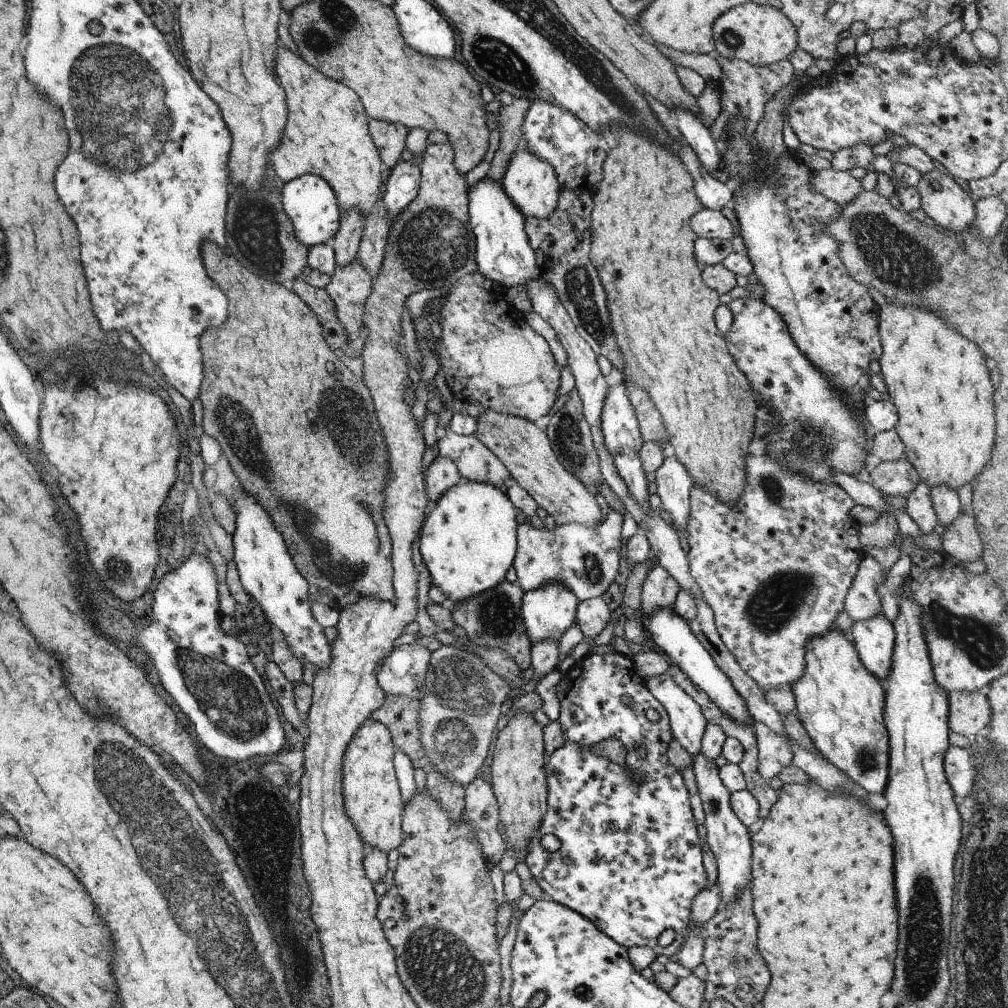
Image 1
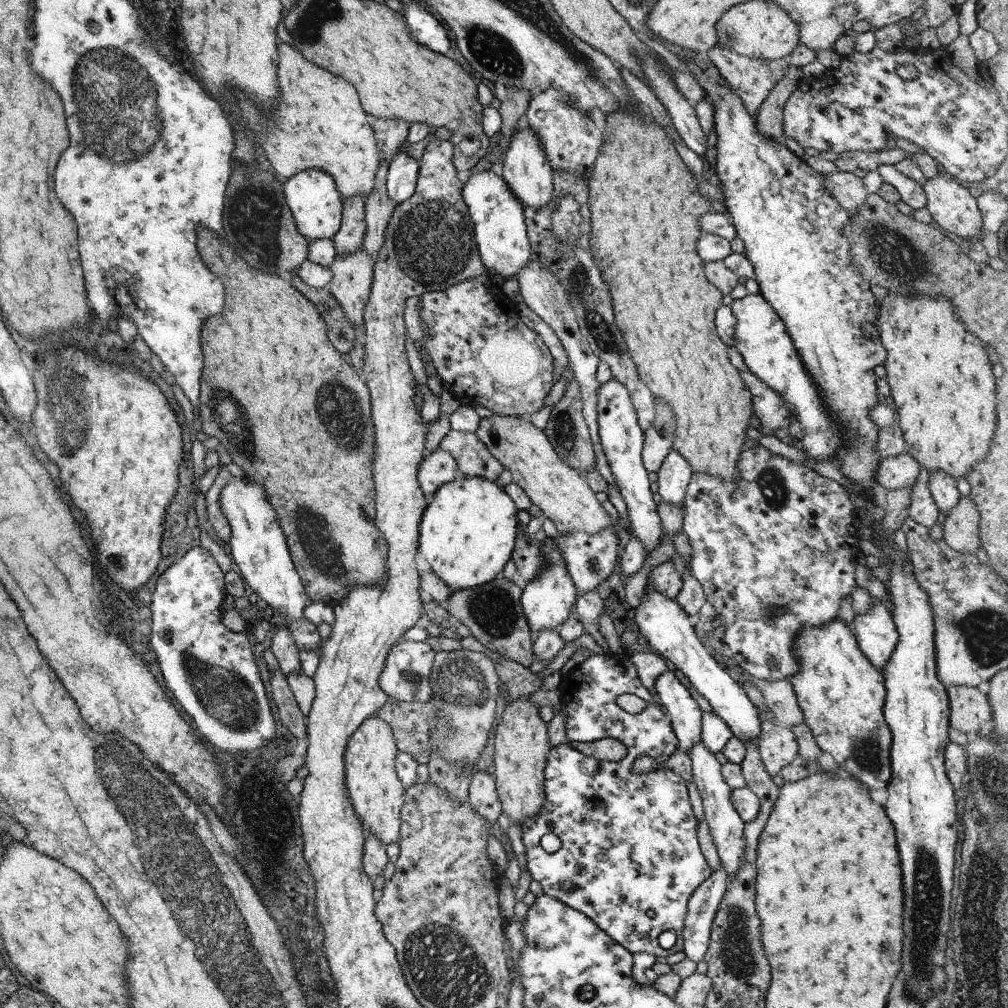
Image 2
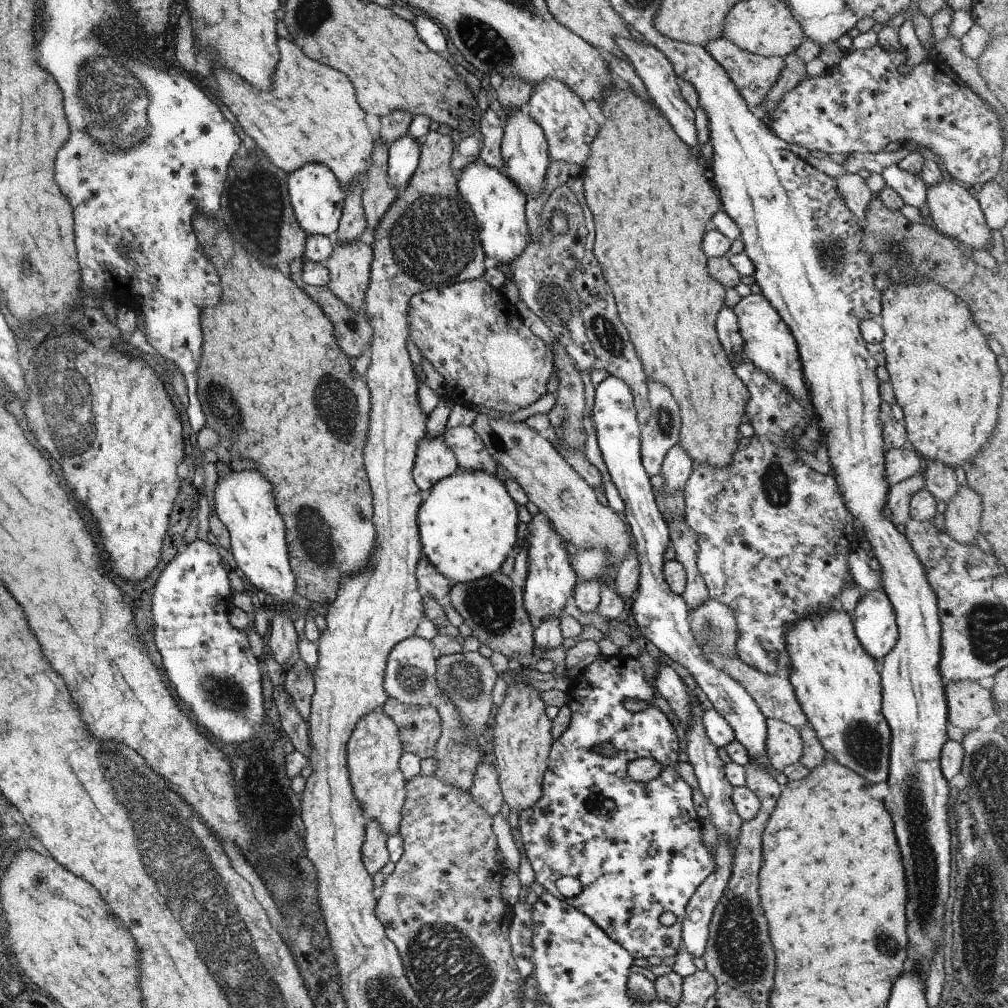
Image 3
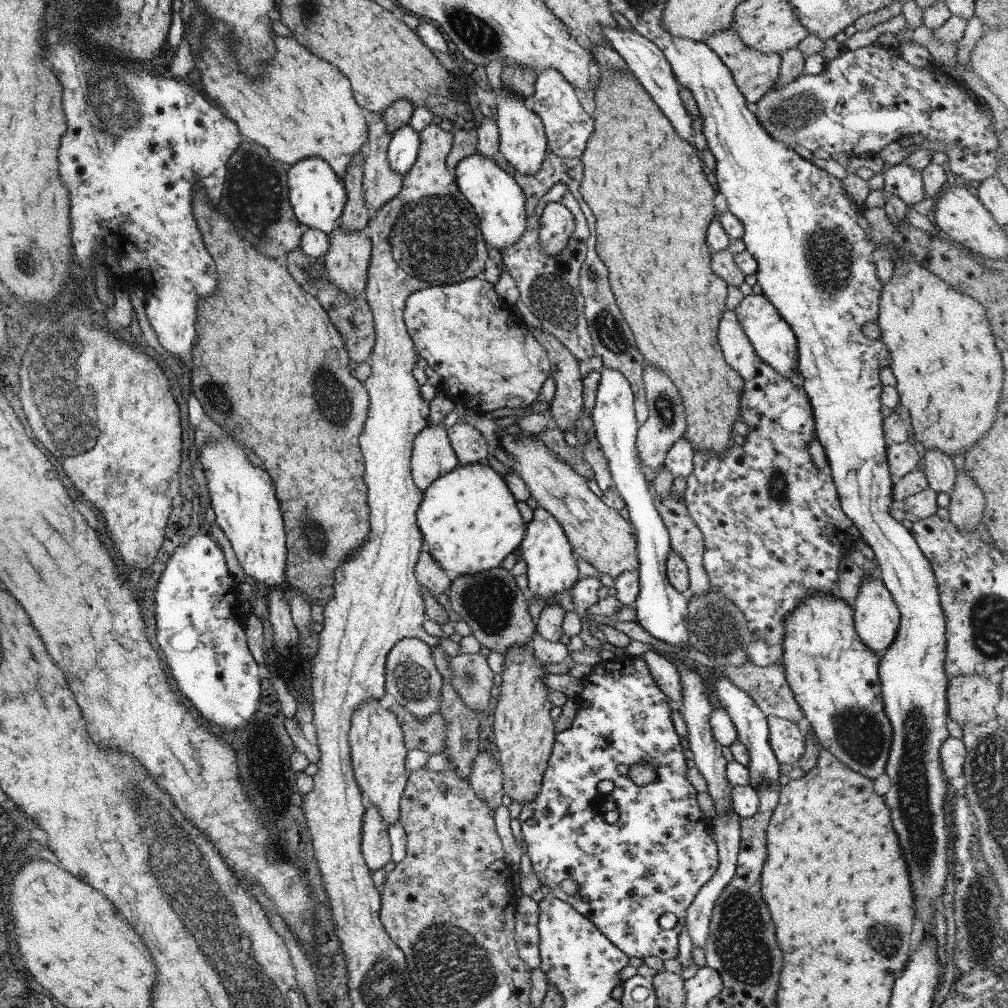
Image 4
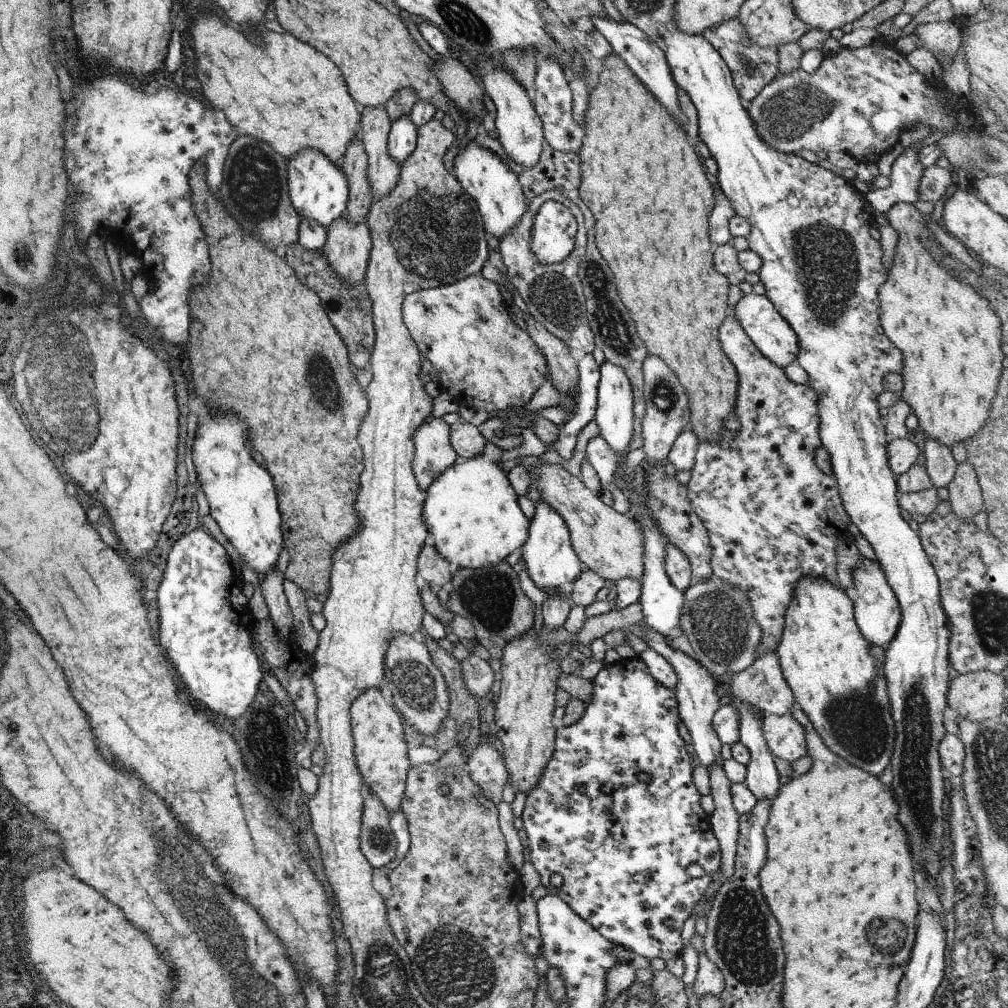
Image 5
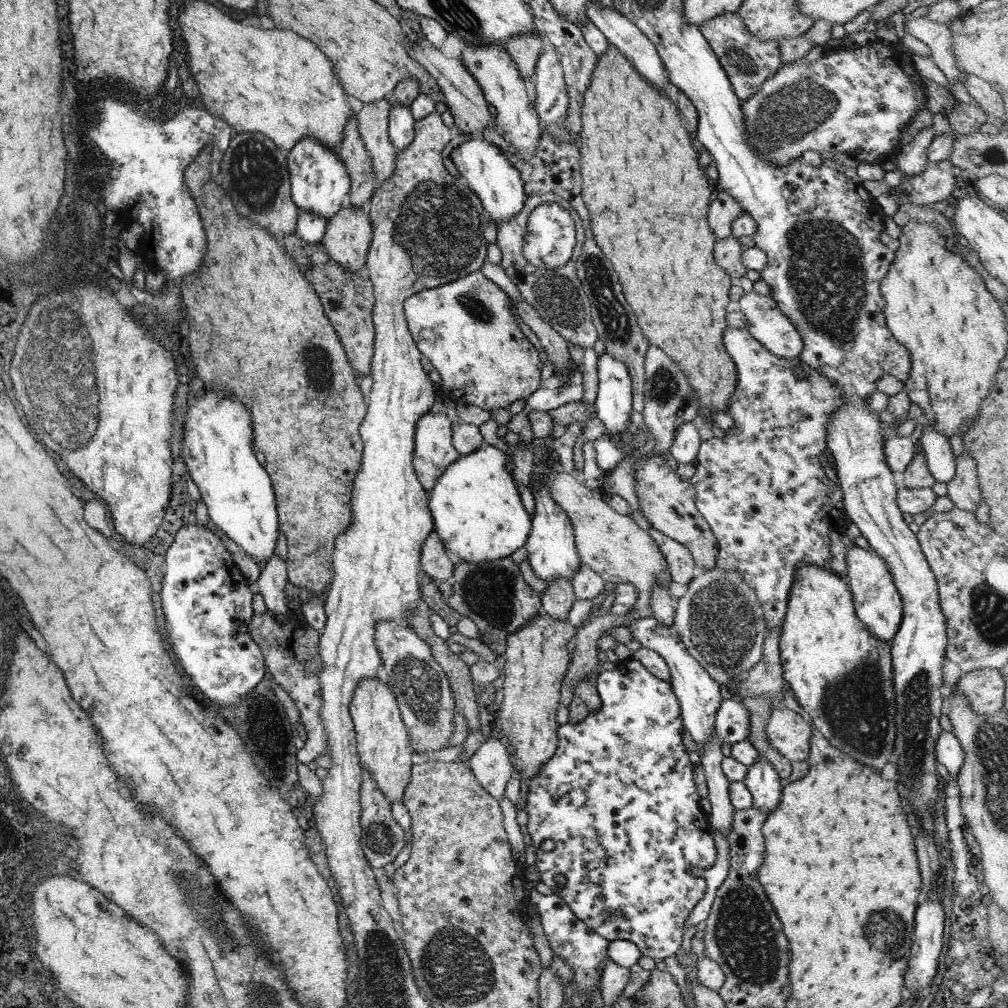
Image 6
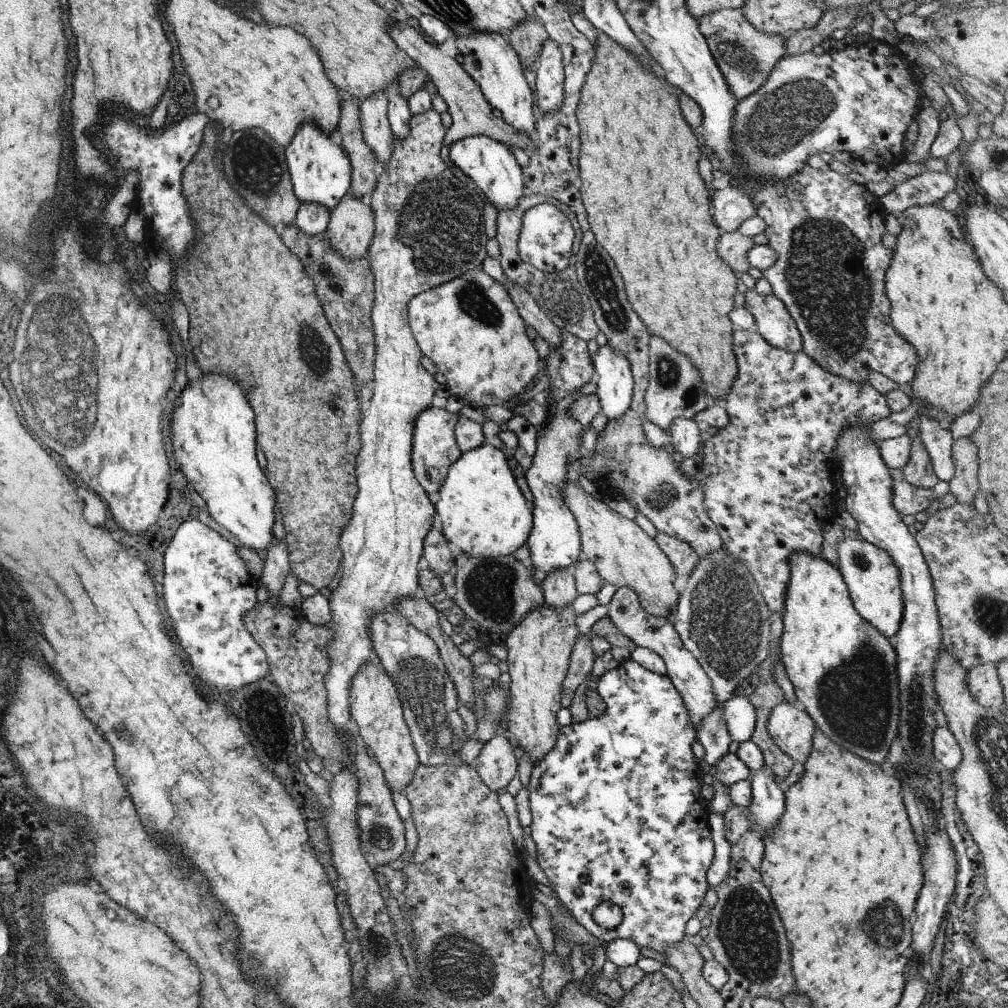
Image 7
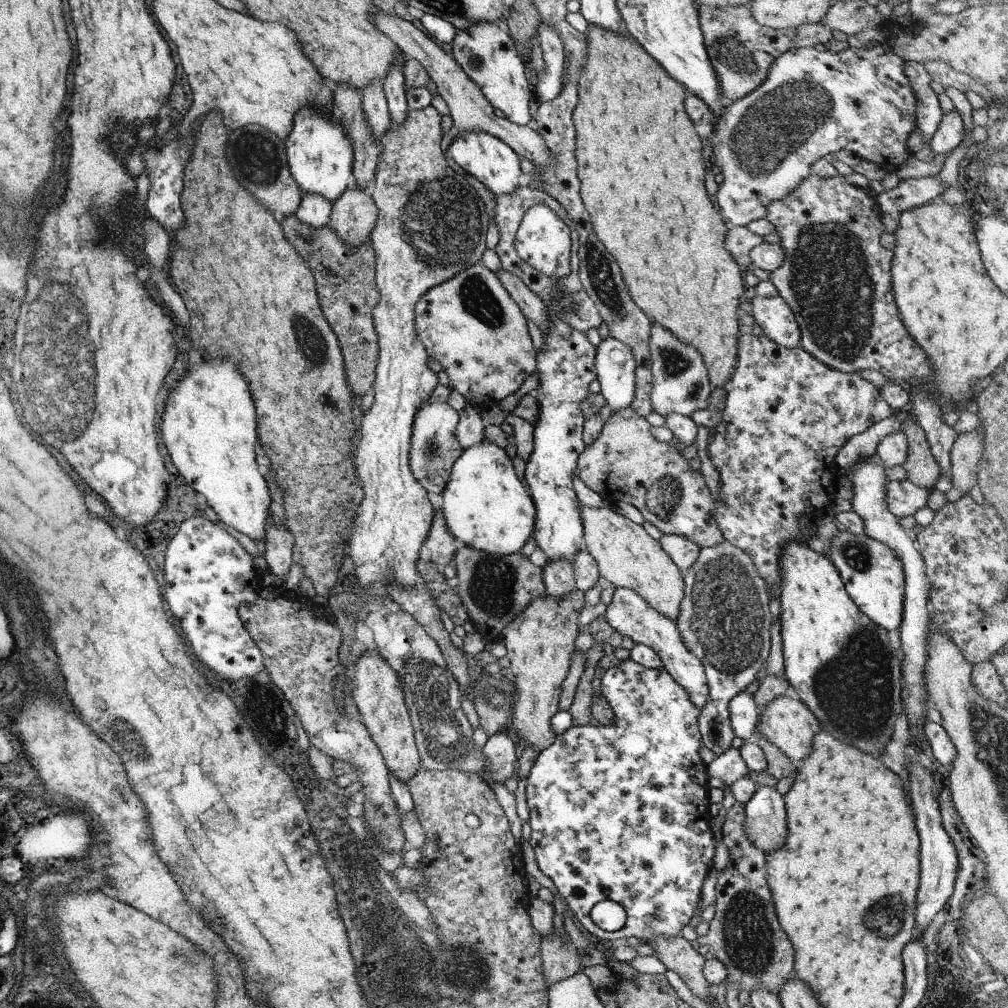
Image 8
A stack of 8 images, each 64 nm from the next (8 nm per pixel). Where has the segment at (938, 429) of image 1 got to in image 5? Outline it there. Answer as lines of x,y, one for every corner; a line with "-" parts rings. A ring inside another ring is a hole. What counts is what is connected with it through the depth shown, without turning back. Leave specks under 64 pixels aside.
895,203
892,207
887,209
884,216
887,222
898,233
898,239
896,247
894,248
893,259
889,265
889,271
886,272
885,280
878,286
877,296
880,304
878,315
885,336
902,354
902,361
904,363
902,371
900,372
902,378
902,390
899,393
900,398
910,406
910,410
913,411
913,414
918,420
917,430
913,434
913,437
931,437
950,448
955,442
963,442
963,440
971,438
971,436
981,430
982,426
988,420
988,406
996,393
999,374
1001,374
1001,360
1003,360
1004,357
999,347
1002,343
1000,320
995,314
995,311
989,306
989,302
987,302
986,298
983,298
969,283
960,281
955,275
952,275
943,265
940,265
938,260
924,247
922,241
926,239
933,240
937,246
940,245
934,239
931,230
927,228
927,224
925,224
925,215
919,213
919,211
913,207
913,204

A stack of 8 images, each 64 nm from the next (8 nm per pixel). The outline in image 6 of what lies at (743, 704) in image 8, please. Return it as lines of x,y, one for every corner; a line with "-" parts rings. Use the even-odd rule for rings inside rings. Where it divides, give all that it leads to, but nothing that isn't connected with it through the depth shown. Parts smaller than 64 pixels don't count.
725,695
714,714
714,729
722,742
733,744
748,738
750,714
748,708
739,700
731,700

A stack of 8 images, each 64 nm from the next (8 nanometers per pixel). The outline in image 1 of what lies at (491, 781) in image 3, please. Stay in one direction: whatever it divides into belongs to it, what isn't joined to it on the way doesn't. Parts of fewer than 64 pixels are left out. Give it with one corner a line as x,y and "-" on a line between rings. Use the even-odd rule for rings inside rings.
475,777
465,785
463,818
474,830
486,860
496,865
506,844
496,831
498,806
490,782

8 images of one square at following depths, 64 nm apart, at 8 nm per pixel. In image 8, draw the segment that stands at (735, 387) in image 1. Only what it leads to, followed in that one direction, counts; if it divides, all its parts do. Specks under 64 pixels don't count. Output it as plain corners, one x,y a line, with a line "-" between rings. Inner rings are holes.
588,24
585,35
586,59
578,70
576,91
578,101
572,112
572,121
575,129
576,175
580,182
580,197
588,212
593,232
601,241
607,252
615,259
621,269
622,279
627,287
631,300
644,312
651,324
657,323
660,327
670,330
679,340
693,345
699,352
705,365
711,390
725,386
729,380
729,370
736,361
737,340
739,334
738,304
742,297
748,293
743,279
743,272
733,260
730,252
724,247
726,235
725,222
717,214
715,206
709,202
705,184
703,184
703,158
701,158
701,140
697,138
691,120
683,112
685,88
674,81
666,70
643,50
643,47
629,34
616,33
596,24

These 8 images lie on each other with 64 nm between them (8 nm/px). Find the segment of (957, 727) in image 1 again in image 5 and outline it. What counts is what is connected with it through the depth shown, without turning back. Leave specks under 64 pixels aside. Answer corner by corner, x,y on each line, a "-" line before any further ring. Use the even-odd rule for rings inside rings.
986,670
963,673
949,686
946,702
961,718
977,722
995,720
1001,713
1005,687
1000,674

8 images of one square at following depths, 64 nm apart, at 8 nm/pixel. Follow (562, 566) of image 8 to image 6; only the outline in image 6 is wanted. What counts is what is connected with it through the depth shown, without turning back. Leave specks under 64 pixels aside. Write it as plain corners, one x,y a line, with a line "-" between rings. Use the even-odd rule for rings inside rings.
565,577
550,580
539,595
542,604
541,611
557,620
565,619
570,606
576,601
571,578

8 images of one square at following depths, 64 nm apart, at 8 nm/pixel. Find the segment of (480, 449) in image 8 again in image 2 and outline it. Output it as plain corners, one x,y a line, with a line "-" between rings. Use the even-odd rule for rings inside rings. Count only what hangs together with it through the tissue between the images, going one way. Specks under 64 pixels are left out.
457,475
433,491
419,519
418,550
450,588
470,589
501,573
512,556
519,522
515,503
499,482

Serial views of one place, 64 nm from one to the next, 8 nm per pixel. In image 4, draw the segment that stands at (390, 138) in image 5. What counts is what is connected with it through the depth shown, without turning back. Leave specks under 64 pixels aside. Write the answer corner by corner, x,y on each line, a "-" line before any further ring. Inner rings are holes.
408,124
393,131
386,148
386,157
391,170
403,178
415,160
417,149
418,134

